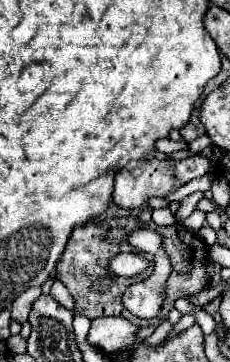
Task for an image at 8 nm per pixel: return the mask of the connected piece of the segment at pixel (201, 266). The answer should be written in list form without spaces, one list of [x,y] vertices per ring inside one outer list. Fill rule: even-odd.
[[[173,223],[173,225],[165,225],[165,227],[159,227],[155,225],[155,231],[159,231],[163,237],[165,237],[165,251],[173,263],[173,273],[169,277],[169,293],[167,293],[167,299],[165,299],[165,317],[167,313],[173,309],[175,301],[181,299],[181,297],[191,297],[199,291],[203,291],[207,287],[207,279],[209,279],[209,273],[207,273],[207,261],[209,261],[209,249],[207,249],[207,243],[197,237],[195,233],[187,231],[181,223]]]

